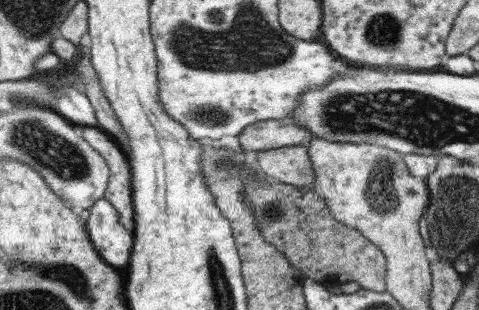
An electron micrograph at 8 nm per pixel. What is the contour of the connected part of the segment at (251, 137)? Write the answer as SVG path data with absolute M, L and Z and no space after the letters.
M285 120L259 121L238 133L240 149L256 152L305 145L311 138L307 129Z

